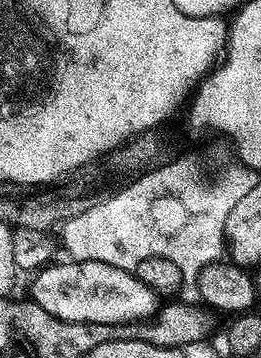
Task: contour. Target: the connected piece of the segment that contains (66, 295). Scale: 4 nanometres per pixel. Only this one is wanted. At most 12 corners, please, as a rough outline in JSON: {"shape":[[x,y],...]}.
{"shape":[[98,261],[41,267],[31,302],[62,321],[132,323],[158,295]]}

